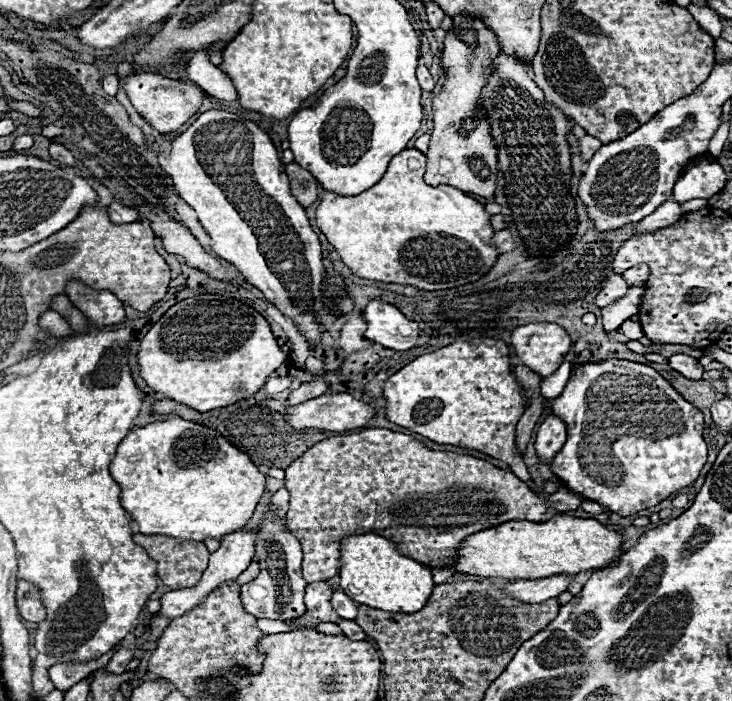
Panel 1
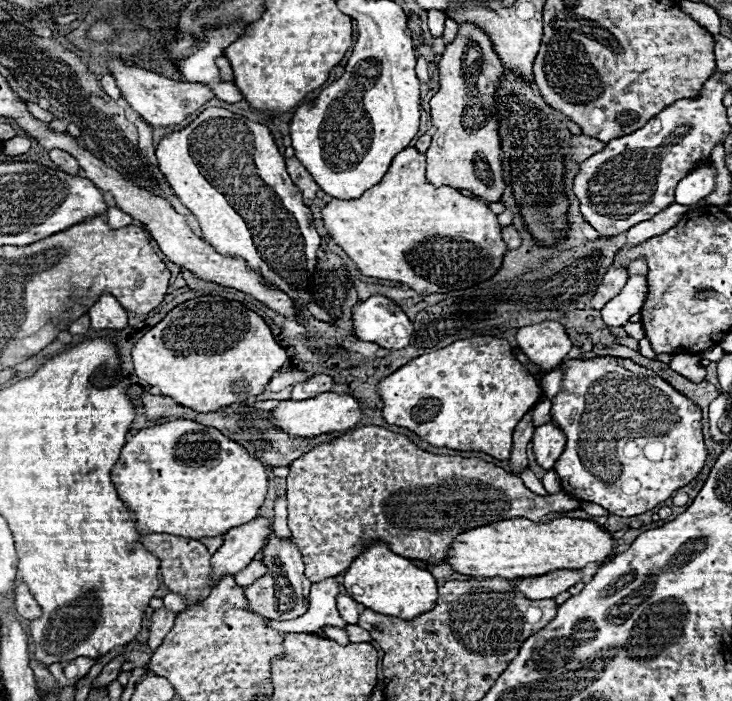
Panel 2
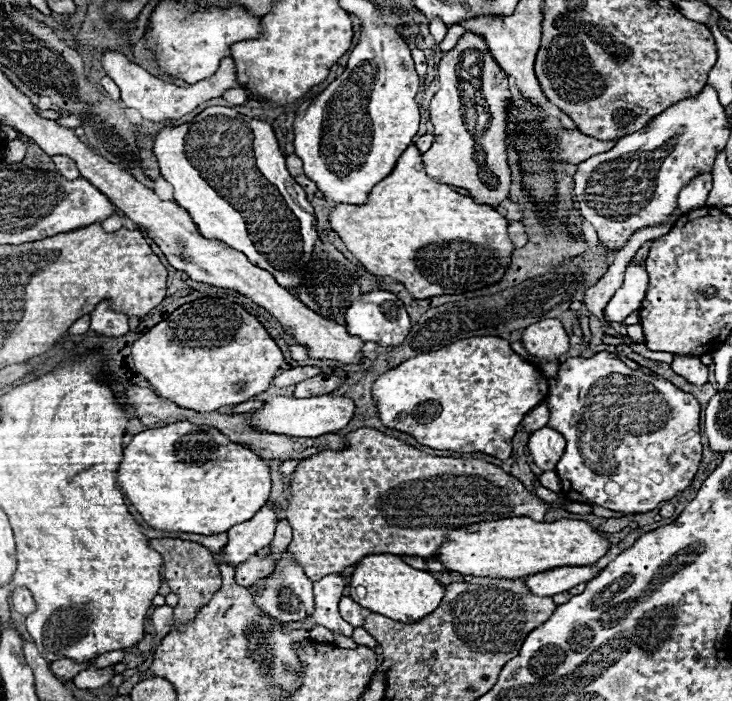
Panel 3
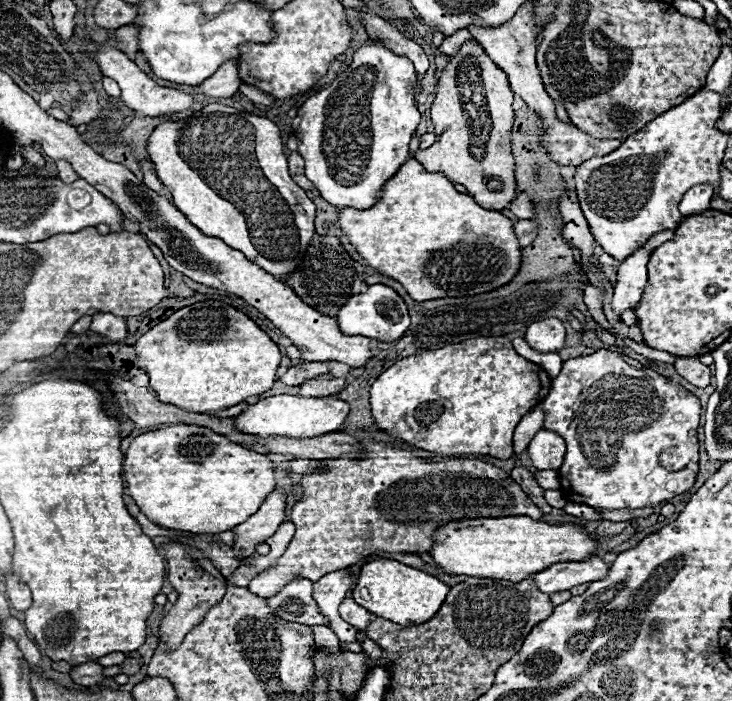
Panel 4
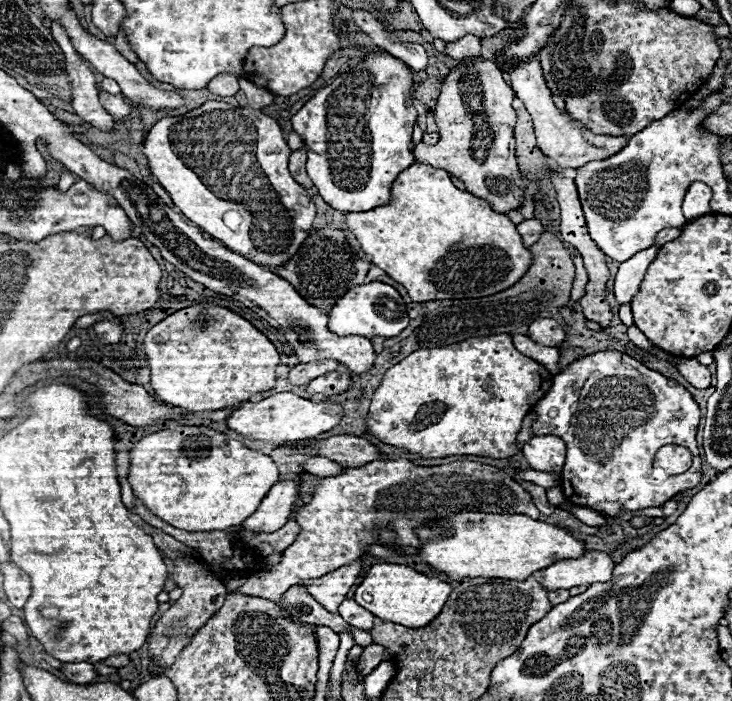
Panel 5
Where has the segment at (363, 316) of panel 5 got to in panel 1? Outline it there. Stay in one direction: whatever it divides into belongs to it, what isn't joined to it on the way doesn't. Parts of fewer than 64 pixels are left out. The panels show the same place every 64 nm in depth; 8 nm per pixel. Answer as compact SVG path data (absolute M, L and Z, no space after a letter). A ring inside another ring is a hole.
M374 300L362 310L362 316L368 320L368 330L364 332L364 338L382 344L384 348L406 352L414 348L420 336L418 322L408 320L392 304Z

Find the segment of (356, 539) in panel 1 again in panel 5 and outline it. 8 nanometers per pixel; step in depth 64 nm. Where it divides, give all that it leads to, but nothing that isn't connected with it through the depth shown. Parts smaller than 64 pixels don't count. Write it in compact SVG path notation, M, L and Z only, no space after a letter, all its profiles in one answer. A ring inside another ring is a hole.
M384 562L384 564L372 564L368 568L362 584L354 592L354 600L366 610L370 610L374 616L378 616L380 620L388 620L408 628L420 628L420 626L426 626L430 620L434 620L434 616L438 616L450 592L452 592L452 586L438 578L424 576L412 570L410 566ZM364 592L372 596L372 602L364 602Z

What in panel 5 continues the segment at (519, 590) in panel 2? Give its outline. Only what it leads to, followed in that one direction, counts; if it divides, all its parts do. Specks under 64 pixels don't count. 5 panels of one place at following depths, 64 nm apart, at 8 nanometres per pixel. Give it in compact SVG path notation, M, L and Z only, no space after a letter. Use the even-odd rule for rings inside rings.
M588 550L586 556L580 556L578 560L562 560L550 568L544 568L540 584L546 590L568 590L572 586L606 582L612 576L612 568L614 562L610 560L610 554Z

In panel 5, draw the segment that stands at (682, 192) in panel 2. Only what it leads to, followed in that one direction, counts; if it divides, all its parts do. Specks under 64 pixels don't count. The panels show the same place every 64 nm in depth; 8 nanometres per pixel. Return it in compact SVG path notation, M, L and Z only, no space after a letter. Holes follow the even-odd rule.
M694 182L688 188L688 192L684 196L684 204L682 204L682 212L684 212L686 220L704 216L706 212L712 212L710 210L710 198L712 198L712 190L702 182Z

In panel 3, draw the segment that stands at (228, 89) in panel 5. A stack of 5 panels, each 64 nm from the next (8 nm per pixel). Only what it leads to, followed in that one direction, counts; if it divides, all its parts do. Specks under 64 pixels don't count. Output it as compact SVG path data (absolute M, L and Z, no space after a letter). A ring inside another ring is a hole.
M106 52L104 58L102 58L102 66L106 70L106 76L110 76L118 84L118 88L122 92L122 102L128 108L136 108L142 114L142 118L150 120L150 122L178 120L178 118L190 114L202 102L208 102L212 98L220 98L226 88L236 88L238 86L234 62L230 58L222 58L220 60L220 68L218 68L218 72L212 78L196 82L196 84L188 84L188 86L176 86L176 84L164 82L164 80L152 76L150 72L146 72L142 66L132 64L120 52Z

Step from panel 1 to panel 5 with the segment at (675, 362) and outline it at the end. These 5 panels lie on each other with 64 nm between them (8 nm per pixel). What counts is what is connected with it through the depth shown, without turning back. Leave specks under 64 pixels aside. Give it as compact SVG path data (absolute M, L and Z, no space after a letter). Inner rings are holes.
M696 358L694 360L680 360L678 362L678 372L694 386L694 388L708 388L710 386L710 370L700 364Z

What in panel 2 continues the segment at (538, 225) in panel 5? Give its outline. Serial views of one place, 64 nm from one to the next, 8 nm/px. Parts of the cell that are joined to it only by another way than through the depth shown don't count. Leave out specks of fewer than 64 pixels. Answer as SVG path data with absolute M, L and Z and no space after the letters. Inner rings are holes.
M514 226L502 228L502 240L504 240L508 250L514 250L514 248L520 246L520 236L518 236L518 230Z

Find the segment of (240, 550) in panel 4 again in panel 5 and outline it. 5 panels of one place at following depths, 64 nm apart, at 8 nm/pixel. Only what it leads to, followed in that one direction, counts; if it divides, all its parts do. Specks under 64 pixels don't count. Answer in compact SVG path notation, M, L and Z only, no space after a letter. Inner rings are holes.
M280 480L270 488L258 510L246 518L242 524L244 530L252 532L276 532L289 520L297 509L296 498L300 482L298 480Z

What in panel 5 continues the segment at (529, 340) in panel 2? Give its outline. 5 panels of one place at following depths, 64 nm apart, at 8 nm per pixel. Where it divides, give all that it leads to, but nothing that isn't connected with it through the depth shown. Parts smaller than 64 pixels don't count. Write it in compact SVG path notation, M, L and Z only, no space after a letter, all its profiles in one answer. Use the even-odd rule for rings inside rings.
M536 318L530 324L528 336L536 344L548 346L548 348L558 348L564 342L564 330L562 330L562 326L554 318Z

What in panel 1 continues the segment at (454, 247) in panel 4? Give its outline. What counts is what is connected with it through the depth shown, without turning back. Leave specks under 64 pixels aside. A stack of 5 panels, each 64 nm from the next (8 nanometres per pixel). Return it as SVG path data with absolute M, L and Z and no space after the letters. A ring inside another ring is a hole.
M406 148L390 160L380 182L366 192L356 196L340 196L324 190L316 208L316 224L354 276L374 282L414 286L430 292L476 282L488 268L492 268L494 260L498 258L498 250L490 244L490 236L494 236L490 214L480 202L468 198L464 192L452 186L426 184L424 170L426 156L416 148Z

